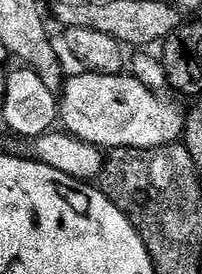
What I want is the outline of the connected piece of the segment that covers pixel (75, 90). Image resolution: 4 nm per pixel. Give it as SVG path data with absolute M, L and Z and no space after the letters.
M85 73L73 79L65 78L58 95L58 119L68 134L101 149L164 147L183 136L186 119L182 111L180 115L178 108L163 103L160 98L130 73Z

